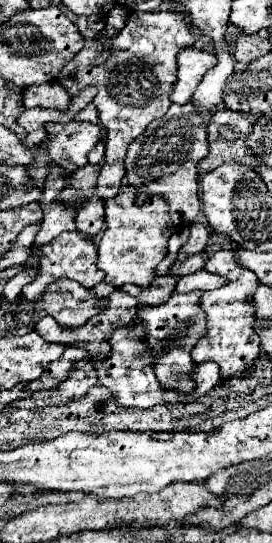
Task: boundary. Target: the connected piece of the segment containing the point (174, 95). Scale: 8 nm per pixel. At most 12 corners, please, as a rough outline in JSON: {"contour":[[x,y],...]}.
{"contour":[[179,52],[171,100],[191,102],[205,72],[217,64],[211,52]]}

